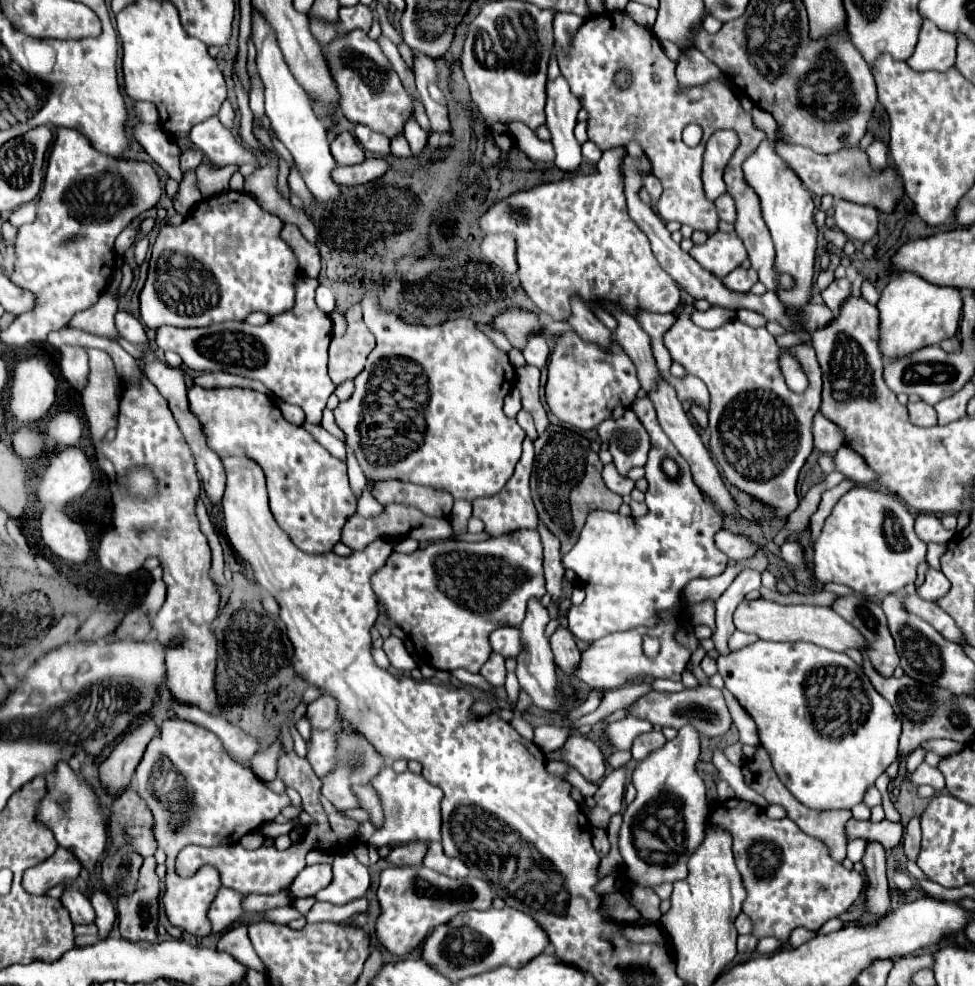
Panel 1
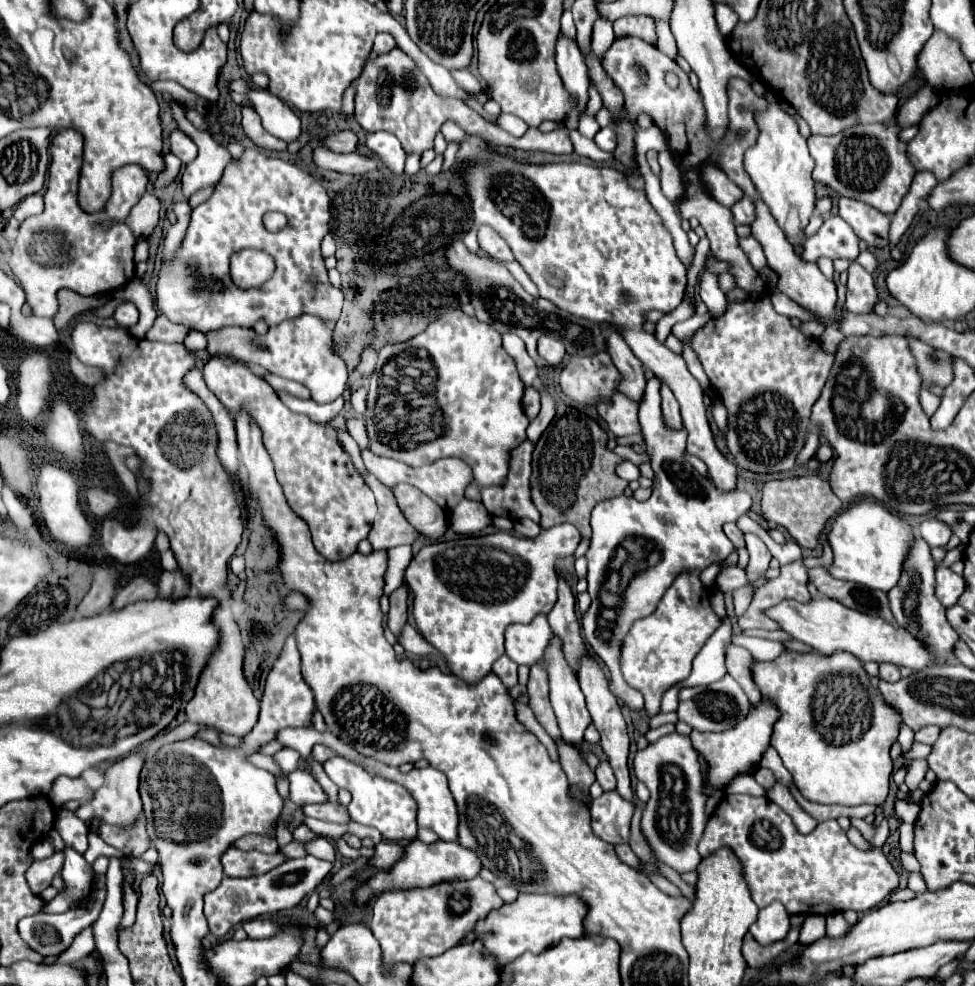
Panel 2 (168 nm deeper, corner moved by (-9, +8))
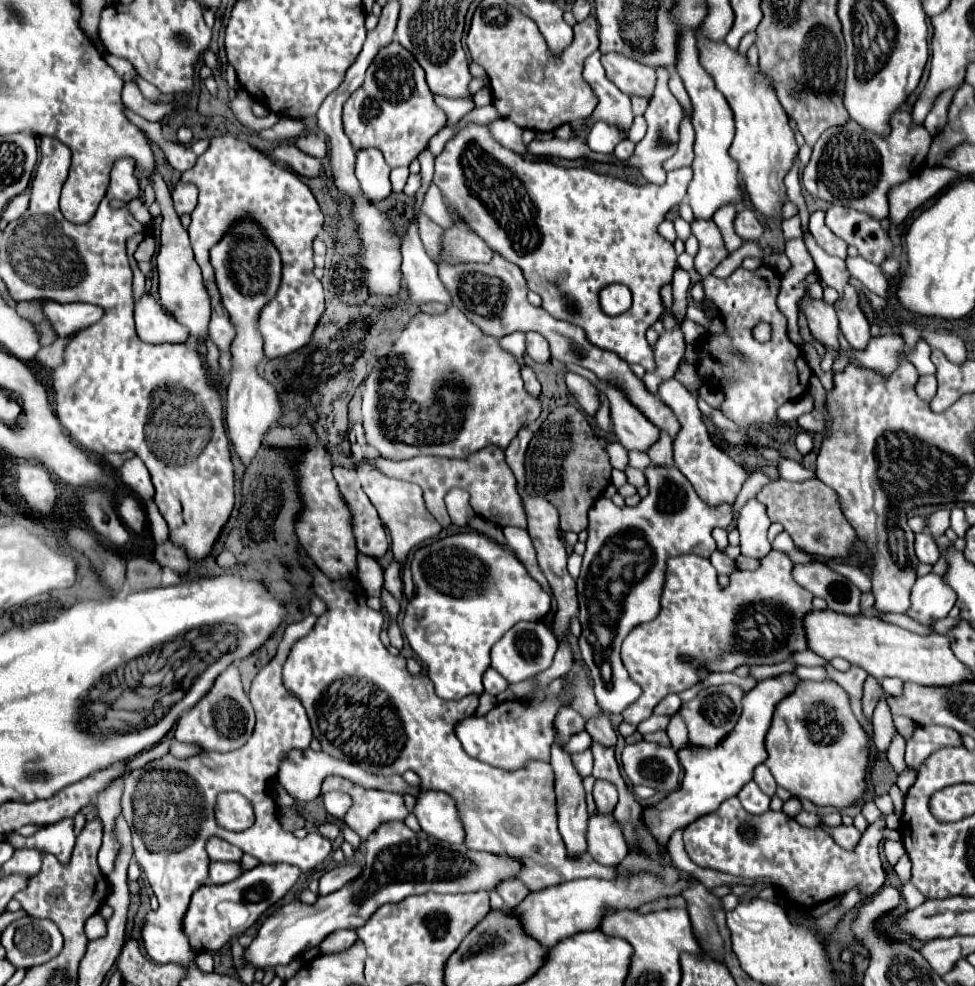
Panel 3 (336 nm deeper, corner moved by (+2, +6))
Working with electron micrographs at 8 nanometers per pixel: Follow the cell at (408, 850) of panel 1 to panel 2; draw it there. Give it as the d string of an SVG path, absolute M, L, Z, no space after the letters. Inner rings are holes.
M382 841L374 847L374 857L368 859L368 865L372 869L380 869L380 871L386 871L390 869L404 853L404 845L398 845L398 843L390 843L390 841Z

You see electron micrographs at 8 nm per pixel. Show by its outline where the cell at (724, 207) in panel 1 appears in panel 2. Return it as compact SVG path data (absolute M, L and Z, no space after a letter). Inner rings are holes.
M742 197L734 207L732 207L732 215L734 215L734 223L736 225L750 225L754 221L754 201L750 197Z

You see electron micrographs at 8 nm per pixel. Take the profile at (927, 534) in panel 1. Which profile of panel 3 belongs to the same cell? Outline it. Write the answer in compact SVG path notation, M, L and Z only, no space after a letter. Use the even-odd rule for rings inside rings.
M927 531L915 535L915 553L921 563L931 563L931 565L937 563L939 547L935 545L935 539Z

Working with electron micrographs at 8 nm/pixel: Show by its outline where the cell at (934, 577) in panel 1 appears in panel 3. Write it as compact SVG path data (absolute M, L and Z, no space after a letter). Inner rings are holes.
M923 575L913 585L909 617L923 625L931 625L935 619L947 617L955 601L957 593L953 593L953 589L945 585L945 579L941 575Z

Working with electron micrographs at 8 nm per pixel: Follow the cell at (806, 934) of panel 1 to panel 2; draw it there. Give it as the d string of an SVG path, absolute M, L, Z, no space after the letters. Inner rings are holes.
M824 915L806 917L806 921L802 923L802 931L800 931L800 943L810 945L816 939L822 939L824 935L826 935L826 917Z

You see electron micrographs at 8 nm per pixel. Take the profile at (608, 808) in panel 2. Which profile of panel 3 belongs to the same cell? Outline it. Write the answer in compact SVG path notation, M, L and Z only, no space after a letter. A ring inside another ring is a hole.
M595 811L587 821L587 851L589 855L603 865L617 867L621 859L629 853L621 827L617 825L611 813Z

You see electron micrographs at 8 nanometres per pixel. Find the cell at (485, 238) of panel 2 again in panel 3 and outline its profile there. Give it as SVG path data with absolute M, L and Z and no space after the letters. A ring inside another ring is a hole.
M451 227L443 237L443 259L449 263L489 263L493 249L477 237L477 233L461 227Z

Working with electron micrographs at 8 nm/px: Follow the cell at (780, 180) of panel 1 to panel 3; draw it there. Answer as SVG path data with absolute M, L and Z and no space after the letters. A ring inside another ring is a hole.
M701 35L699 51L701 65L715 79L717 89L725 95L727 103L735 113L735 139L731 143L729 155L739 165L739 175L755 209L767 219L775 219L779 217L779 211L787 201L787 189L783 179L795 165L799 153L793 129L789 127L789 117L779 105L769 79L759 69L753 69L747 57L729 49L725 43L711 43Z

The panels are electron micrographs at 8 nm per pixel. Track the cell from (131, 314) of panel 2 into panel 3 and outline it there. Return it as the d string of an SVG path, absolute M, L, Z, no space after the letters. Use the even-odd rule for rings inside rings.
M47 301L43 303L45 315L59 333L59 337L77 333L93 323L97 323L103 317L103 307L91 305L91 303L55 303Z

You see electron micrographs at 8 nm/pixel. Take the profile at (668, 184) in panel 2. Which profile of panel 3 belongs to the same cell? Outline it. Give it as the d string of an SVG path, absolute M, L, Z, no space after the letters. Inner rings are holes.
M657 67L657 85L655 85L655 93L653 93L653 99L649 101L649 107L645 111L645 119L647 119L647 125L649 125L649 131L645 135L643 141L637 143L637 151L635 155L631 157L631 163L641 167L641 173L643 177L649 181L649 183L655 183L655 185L661 185L665 183L665 171L661 167L661 163L669 157L669 149L677 149L677 139L679 139L679 133L677 133L677 125L681 121L681 115L683 115L683 109L679 105L679 101L675 99L675 95L669 91L669 71L667 67Z

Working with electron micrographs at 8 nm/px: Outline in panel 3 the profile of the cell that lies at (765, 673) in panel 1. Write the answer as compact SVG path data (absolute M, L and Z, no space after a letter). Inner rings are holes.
M823 679L823 681L801 681L801 683L795 687L795 691L789 693L789 695L777 705L775 715L773 715L773 723L771 723L771 727L769 727L769 731L767 731L767 737L765 737L765 747L767 747L767 753L769 753L765 765L767 765L769 771L773 773L777 785L781 785L783 789L787 789L793 797L807 799L807 801L811 801L811 803L815 803L815 805L833 805L833 807L845 809L845 807L855 805L855 803L863 797L863 793L867 791L867 779L865 779L865 777L867 777L867 769L869 769L869 737L867 737L867 733L863 731L861 723L857 721L857 717L855 717L853 711L851 711L847 691L845 691L839 683L835 683L833 679Z

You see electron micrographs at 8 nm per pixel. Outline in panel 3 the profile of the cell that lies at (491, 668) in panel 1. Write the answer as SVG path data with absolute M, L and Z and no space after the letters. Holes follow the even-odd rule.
M489 667L489 669L485 671L485 675L483 675L483 687L485 687L487 693L499 695L507 685L509 685L509 683L505 681L505 677L501 677L493 667Z

